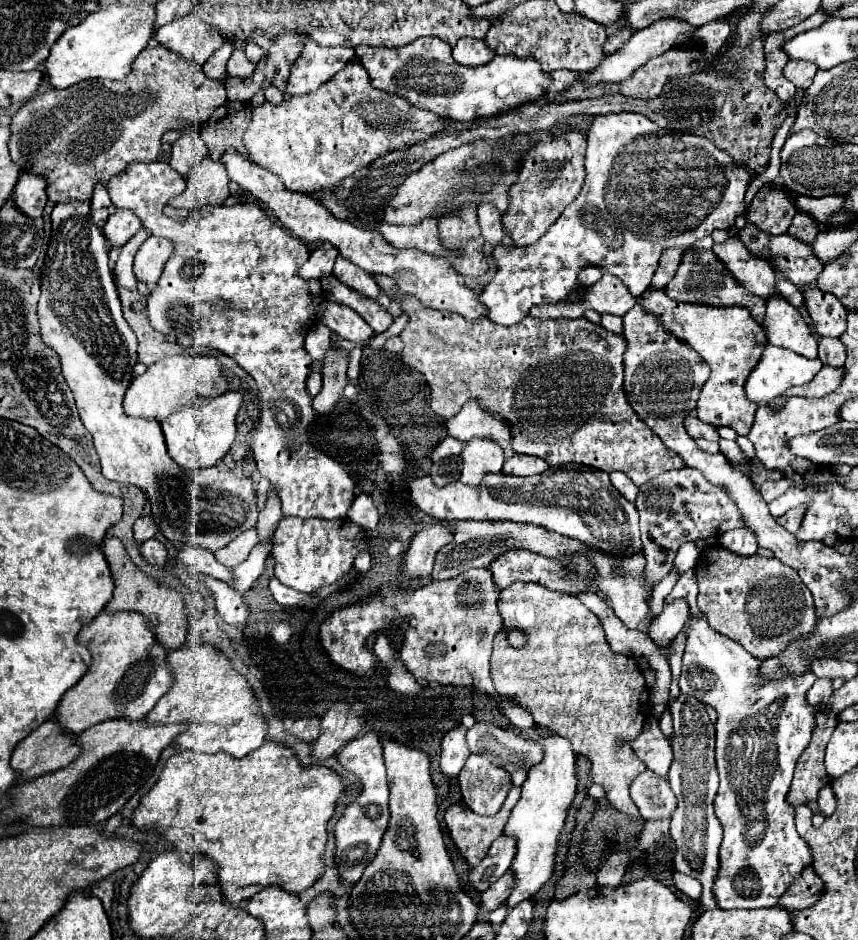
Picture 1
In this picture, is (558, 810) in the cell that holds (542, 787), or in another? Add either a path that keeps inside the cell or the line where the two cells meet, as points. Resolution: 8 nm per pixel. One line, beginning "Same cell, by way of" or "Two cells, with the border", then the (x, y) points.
Same cell, by way of (548, 800)

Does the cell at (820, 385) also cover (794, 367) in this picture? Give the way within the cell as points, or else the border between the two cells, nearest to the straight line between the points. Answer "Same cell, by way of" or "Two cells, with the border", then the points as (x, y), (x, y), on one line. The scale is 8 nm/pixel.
Two cells, with the border (770, 404), (774, 399), (784, 396), (784, 393), (787, 393), (791, 388), (809, 383), (823, 367), (823, 364)

